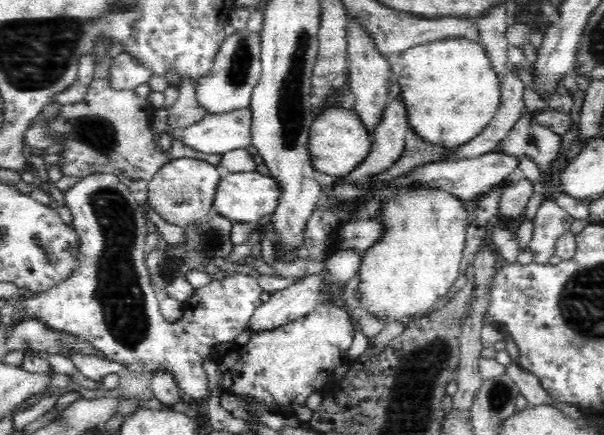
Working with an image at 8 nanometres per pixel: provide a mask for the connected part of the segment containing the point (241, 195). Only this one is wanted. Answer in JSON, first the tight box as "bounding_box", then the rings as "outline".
{"bounding_box":[214,170,280,223],"outline":[[[256,170],[253,172],[234,172],[222,178],[221,182],[218,183],[214,205],[218,214],[225,216],[226,219],[256,223],[262,216],[275,212],[280,196],[279,181],[271,174],[264,175]]]}

